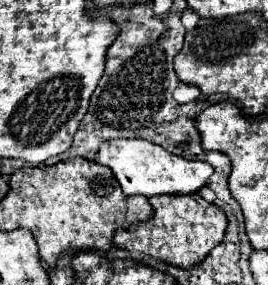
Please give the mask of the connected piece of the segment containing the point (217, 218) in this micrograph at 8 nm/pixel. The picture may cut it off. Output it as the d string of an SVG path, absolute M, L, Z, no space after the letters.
M198 194L190 196L152 196L148 198L154 216L148 222L132 224L128 228L120 228L114 232L114 244L118 248L130 250L130 252L144 252L148 256L154 256L158 260L170 262L174 266L192 268L198 264L198 260L206 258L206 252L214 248L214 244L222 242L222 236L226 232L226 214L206 200L202 200Z

